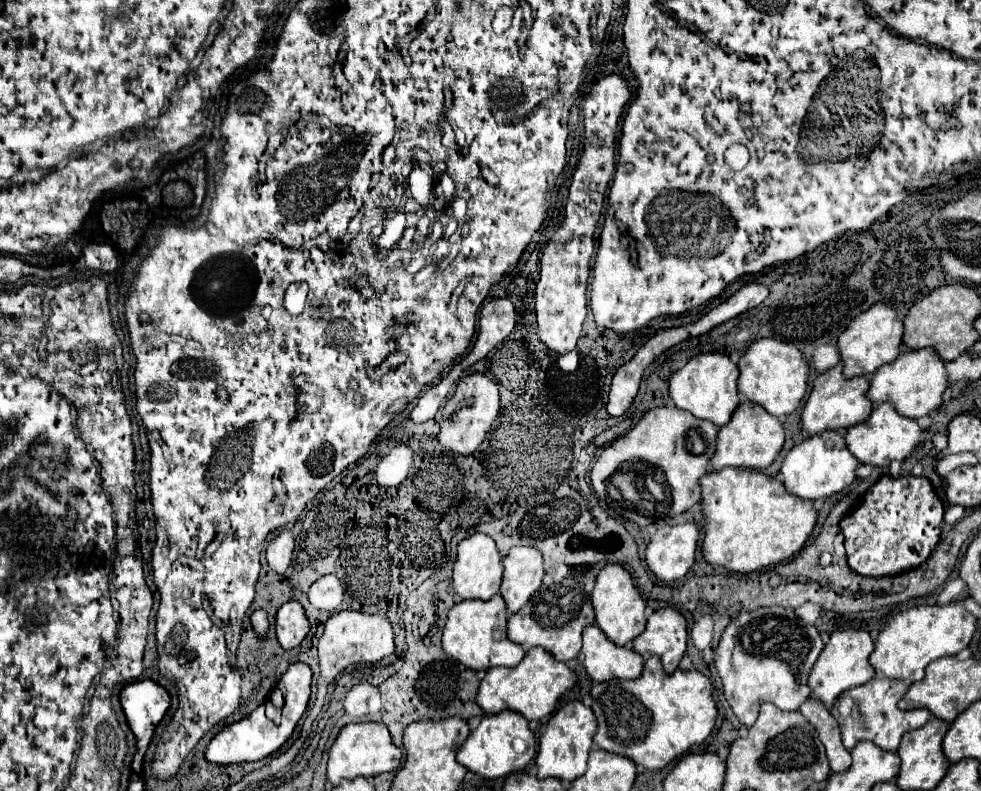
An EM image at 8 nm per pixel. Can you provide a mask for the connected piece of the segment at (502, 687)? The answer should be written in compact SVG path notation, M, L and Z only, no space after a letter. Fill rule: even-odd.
M534 647L526 653L522 663L516 667L492 667L478 689L478 703L484 713L500 713L504 709L516 709L528 721L550 717L556 711L560 697L576 685L576 673L562 661L556 661L546 649Z

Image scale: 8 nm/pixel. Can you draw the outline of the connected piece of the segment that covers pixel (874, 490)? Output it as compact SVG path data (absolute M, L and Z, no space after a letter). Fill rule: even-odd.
M882 475L862 497L862 503L852 509L842 521L840 529L846 545L846 555L848 555L848 565L852 571L864 577L888 577L896 575L900 571L908 571L912 567L918 567L928 559L936 543L940 541L940 529L942 529L942 515L944 515L944 505L938 499L938 495L932 489L932 483L926 477L892 477L892 475Z

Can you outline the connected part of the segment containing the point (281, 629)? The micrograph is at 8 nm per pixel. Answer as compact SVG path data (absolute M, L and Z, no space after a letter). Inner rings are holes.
M288 601L278 609L276 633L282 649L294 649L308 635L310 623L298 601Z

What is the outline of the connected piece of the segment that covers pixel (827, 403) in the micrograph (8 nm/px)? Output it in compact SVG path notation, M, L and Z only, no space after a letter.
M842 363L834 365L832 369L824 371L822 375L818 375L818 379L814 381L812 393L804 405L802 411L802 431L804 437L812 437L816 433L822 433L824 429L846 429L852 427L856 423L862 423L868 419L868 415L874 409L874 403L866 397L868 389L870 389L870 381L868 377L854 377L854 379L846 379L842 375Z

